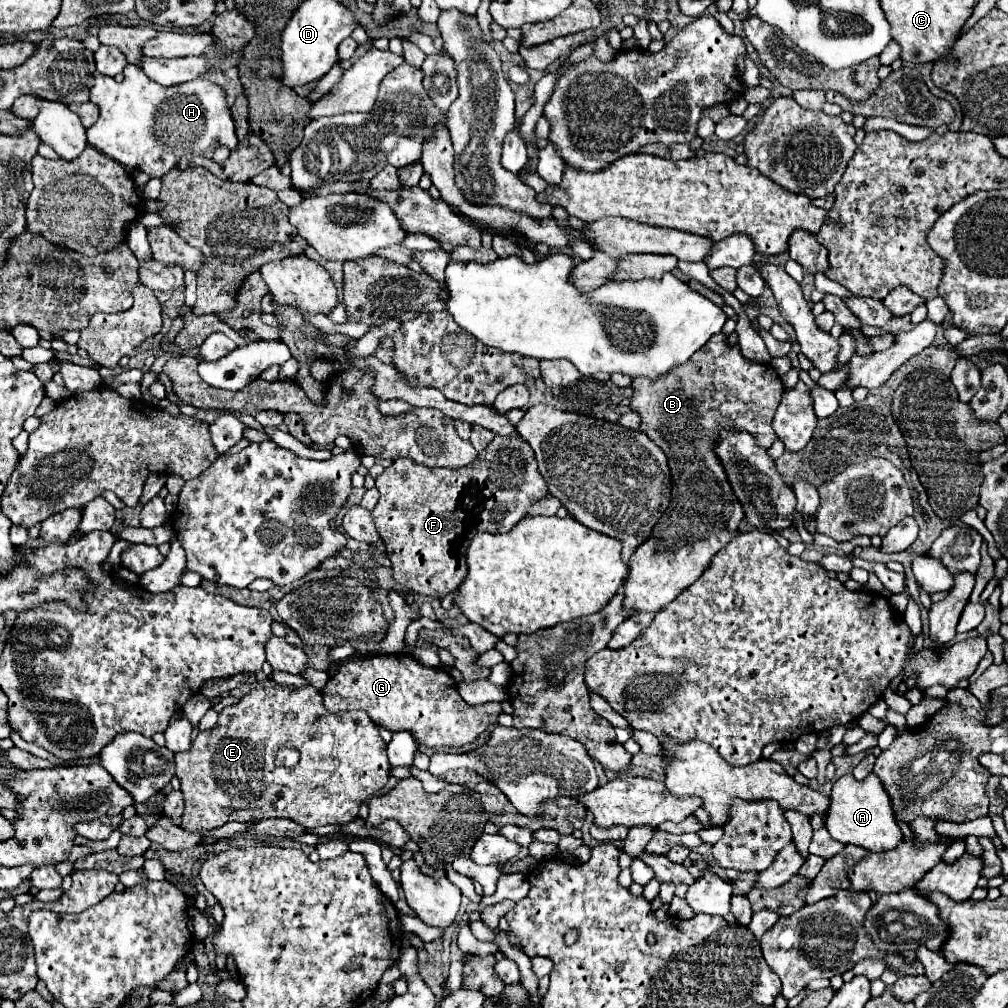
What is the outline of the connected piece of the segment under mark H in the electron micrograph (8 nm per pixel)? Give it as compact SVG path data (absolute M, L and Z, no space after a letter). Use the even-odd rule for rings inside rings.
M127 64L123 82L115 82L113 78L97 72L91 88L91 100L99 106L101 116L87 130L89 144L115 162L137 168L151 178L167 174L175 166L175 160L187 152L207 156L217 146L235 150L239 144L227 104L227 92L211 80L161 86L149 80L141 66Z

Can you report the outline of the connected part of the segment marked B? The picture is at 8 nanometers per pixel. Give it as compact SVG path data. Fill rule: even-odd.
M723 334L712 336L689 364L673 368L663 380L633 378L631 386L631 408L641 416L641 430L653 436L653 442L669 456L673 478L669 508L655 524L651 536L629 558L625 610L637 616L645 612L657 614L673 602L703 574L711 558L737 536L743 508L733 496L713 444L719 428L729 424L755 434L759 444L769 448L777 438L771 422L785 388L771 364L745 358L737 344L727 344Z

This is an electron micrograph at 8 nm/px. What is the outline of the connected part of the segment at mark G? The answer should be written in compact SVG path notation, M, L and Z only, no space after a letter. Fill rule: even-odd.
M373 654L373 656L353 656L345 662L341 662L335 668L335 674L329 678L325 688L321 690L323 704L329 712L343 712L343 710L365 710L369 718L385 726L389 730L409 730L417 736L419 744L425 744L429 748L439 746L463 746L475 736L479 736L489 724L497 722L497 714L501 714L501 704L489 702L485 706L469 706L461 694L457 692L455 680L443 670L443 668L425 668L421 666L413 656L409 654Z

